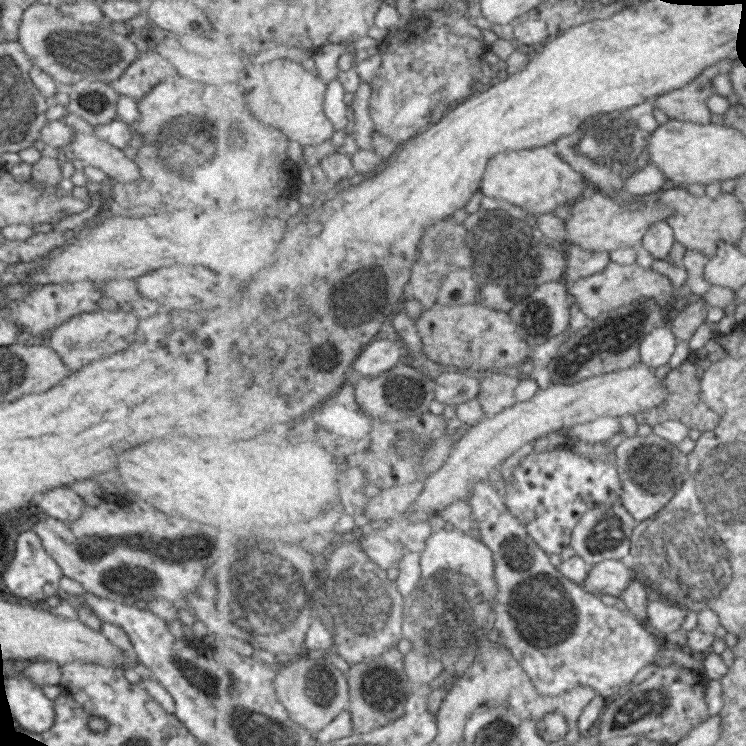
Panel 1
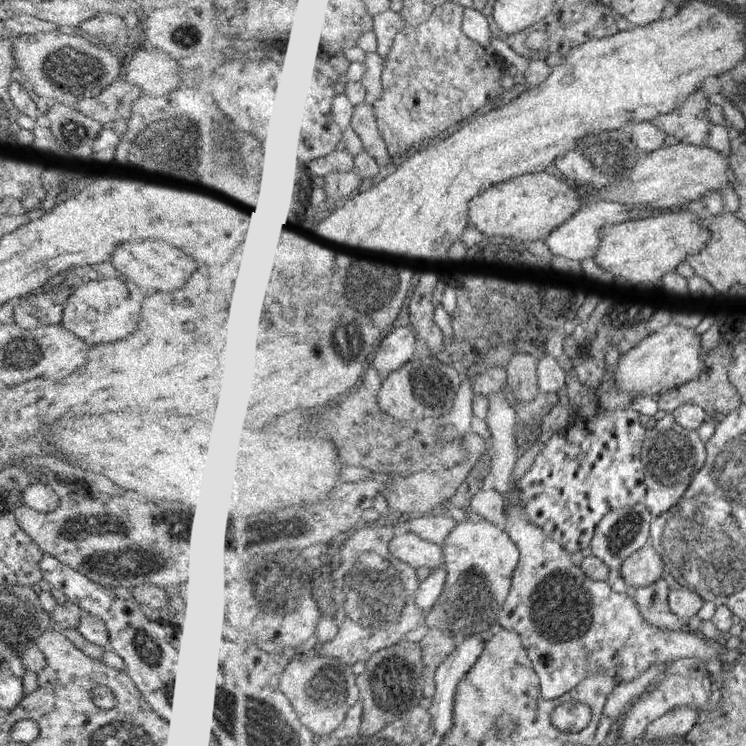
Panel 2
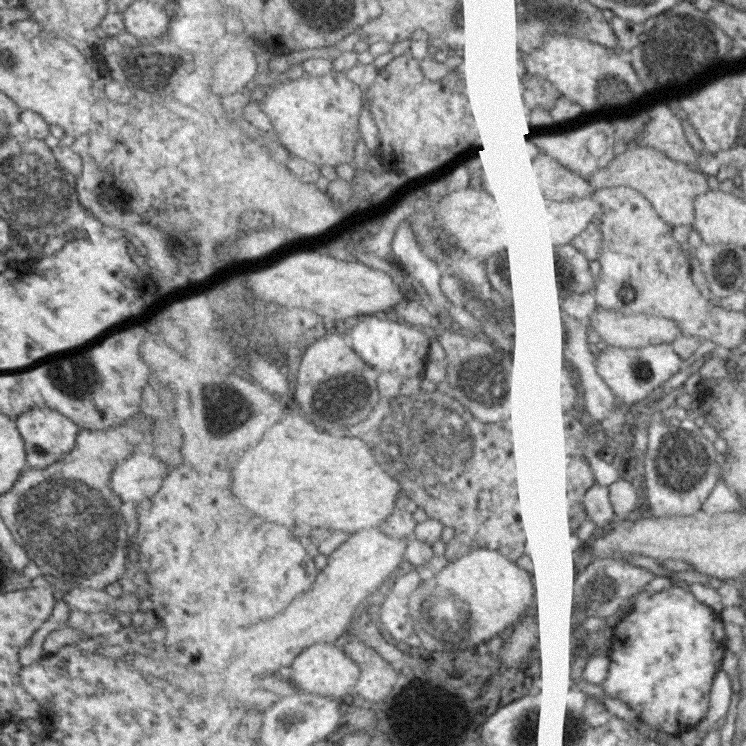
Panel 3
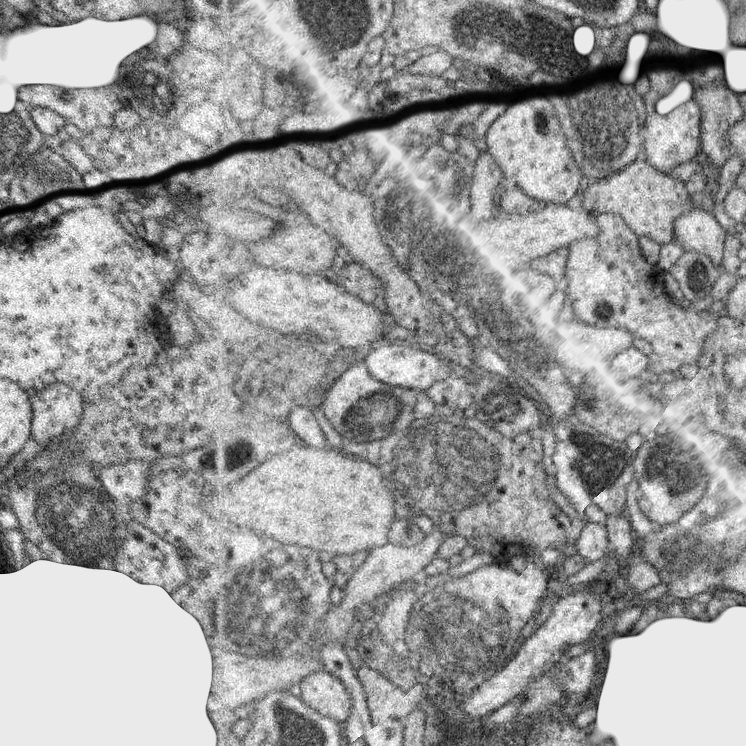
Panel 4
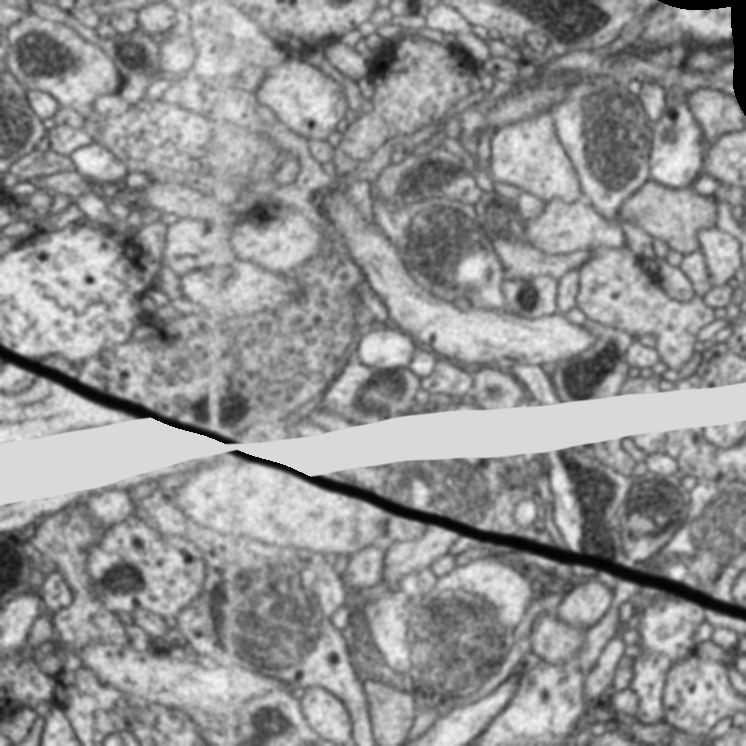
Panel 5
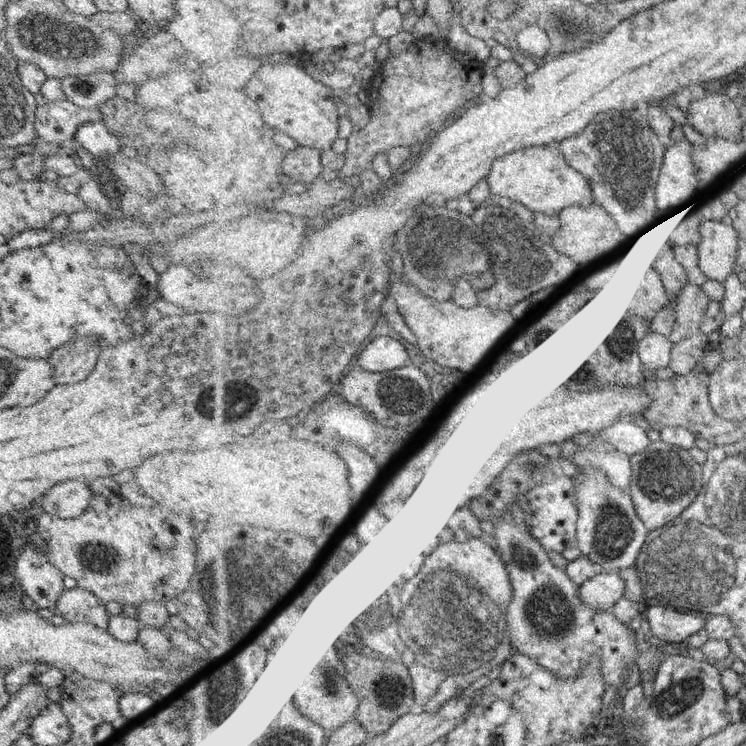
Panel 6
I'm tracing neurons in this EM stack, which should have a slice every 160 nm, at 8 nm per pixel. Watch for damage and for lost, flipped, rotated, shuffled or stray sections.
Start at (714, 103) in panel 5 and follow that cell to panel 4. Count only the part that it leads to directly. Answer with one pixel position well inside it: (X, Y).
(721, 106)

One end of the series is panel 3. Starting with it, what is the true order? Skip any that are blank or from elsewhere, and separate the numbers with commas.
3, 4, 5, 6, 1, 2

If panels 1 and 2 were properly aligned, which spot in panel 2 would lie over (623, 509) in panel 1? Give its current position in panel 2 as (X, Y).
(643, 498)

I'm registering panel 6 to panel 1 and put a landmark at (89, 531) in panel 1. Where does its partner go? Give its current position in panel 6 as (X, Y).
(84, 527)

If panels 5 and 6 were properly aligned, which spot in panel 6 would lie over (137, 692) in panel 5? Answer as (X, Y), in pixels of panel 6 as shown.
(135, 682)

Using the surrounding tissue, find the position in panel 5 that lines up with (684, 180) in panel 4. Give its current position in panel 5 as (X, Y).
(697, 192)

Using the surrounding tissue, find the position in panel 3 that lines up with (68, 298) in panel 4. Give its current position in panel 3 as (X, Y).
(54, 331)

